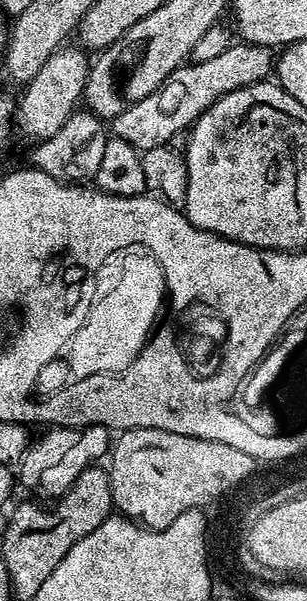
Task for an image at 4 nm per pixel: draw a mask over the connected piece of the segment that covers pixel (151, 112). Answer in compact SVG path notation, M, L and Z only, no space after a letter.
M235 41L224 52L221 52L220 56L215 56L212 60L207 60L204 63L191 61L189 64L183 64L175 68L166 77L164 84L160 84L160 88L156 88L156 92L144 96L144 100L132 104L112 119L113 137L128 140L128 144L135 146L139 152L148 148L167 145L171 140L174 140L170 138L176 137L181 130L182 133L189 131L195 120L212 104L216 104L218 98L228 96L228 92L236 92L245 86L267 81L271 77L275 66L276 54L271 47L261 46L255 42Z

